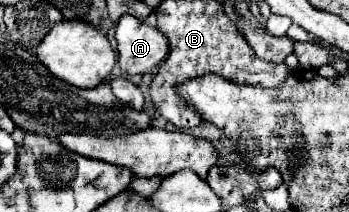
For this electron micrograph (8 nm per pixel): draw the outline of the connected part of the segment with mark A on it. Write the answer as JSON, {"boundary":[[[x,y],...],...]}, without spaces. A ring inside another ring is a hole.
{"boundary":[[[121,17],[115,27],[119,67],[127,75],[149,73],[167,57],[165,35],[135,17]]]}

